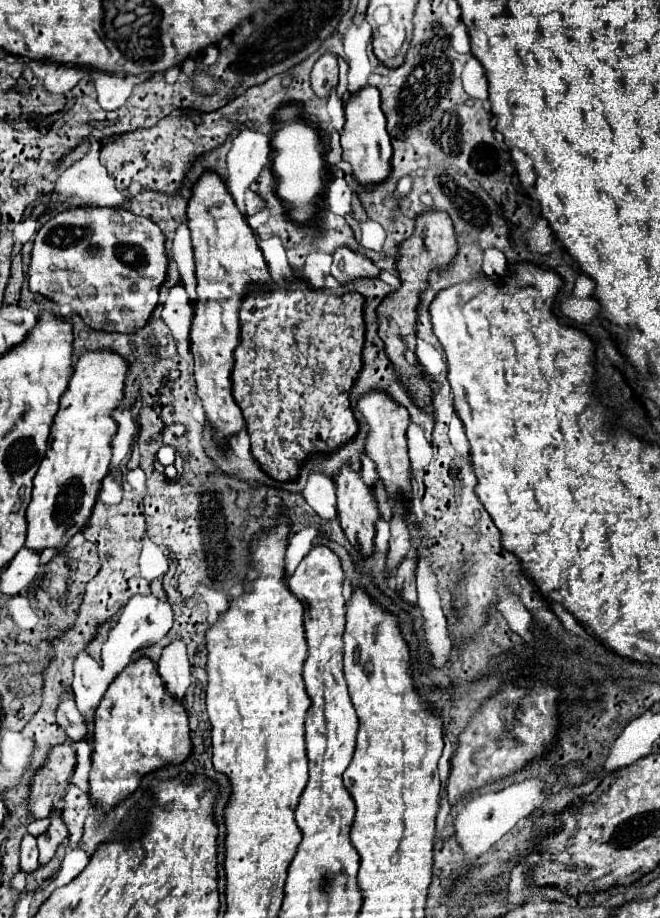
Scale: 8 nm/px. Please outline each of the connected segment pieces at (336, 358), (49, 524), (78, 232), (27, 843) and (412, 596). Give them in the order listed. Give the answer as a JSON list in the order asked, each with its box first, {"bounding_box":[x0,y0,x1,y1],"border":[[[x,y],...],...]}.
[{"bounding_box":[232,280,366,482],"border":[[[294,280],[288,286],[284,286],[282,290],[248,294],[246,300],[242,302],[242,310],[240,310],[242,332],[240,332],[240,344],[234,350],[232,396],[234,396],[236,404],[240,406],[240,410],[244,414],[244,420],[246,420],[246,428],[248,428],[248,434],[250,434],[252,456],[256,458],[260,468],[272,480],[278,480],[278,482],[296,480],[300,476],[300,468],[304,466],[304,462],[312,454],[332,454],[334,450],[338,450],[340,446],[344,446],[346,442],[350,442],[358,434],[358,422],[356,422],[356,418],[352,414],[352,408],[350,408],[350,390],[352,390],[352,382],[356,382],[356,374],[360,372],[360,362],[362,362],[360,354],[362,354],[362,348],[364,348],[364,332],[366,332],[362,312],[364,312],[364,298],[360,294],[346,294],[346,296],[338,298],[338,296],[332,296],[328,290],[312,290],[308,286],[308,282],[304,282],[304,280]]]},{"bounding_box":[26,352,128,552],"border":[[[92,352],[80,356],[68,388],[62,394],[60,410],[54,416],[46,458],[34,476],[32,502],[26,512],[26,548],[36,552],[52,548],[62,552],[70,538],[88,524],[100,482],[108,474],[112,460],[110,438],[116,432],[116,422],[110,412],[124,398],[126,374],[128,362],[118,354]]]},{"bounding_box":[28,208,168,334],"border":[[[68,208],[36,234],[28,270],[30,290],[56,304],[70,304],[92,330],[132,334],[148,324],[158,306],[158,290],[168,274],[164,242],[156,224],[124,208]]]},{"bounding_box":[20,834,40,874],"border":[[[26,834],[24,840],[22,840],[22,848],[20,848],[20,866],[26,874],[32,874],[34,870],[40,868],[40,862],[38,862],[38,848],[36,848],[36,838]]]},{"bounding_box":[394,558,416,606],"border":[[[404,558],[394,574],[396,578],[396,592],[412,606],[416,606],[416,560]]]}]

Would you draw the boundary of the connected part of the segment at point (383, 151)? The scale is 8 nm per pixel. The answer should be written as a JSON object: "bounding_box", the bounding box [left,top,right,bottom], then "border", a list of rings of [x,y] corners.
{"bounding_box":[340,86,392,186],"border":[[[366,86],[350,98],[344,110],[346,110],[346,124],[340,134],[344,148],[342,160],[350,164],[352,176],[360,186],[376,186],[388,178],[392,160],[392,146],[390,136],[386,132],[386,118],[380,110],[380,92],[372,86]]]}

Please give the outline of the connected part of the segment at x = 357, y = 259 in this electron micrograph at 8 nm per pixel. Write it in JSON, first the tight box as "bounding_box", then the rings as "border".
{"bounding_box":[332,248,380,284],"border":[[[338,248],[334,252],[332,276],[338,284],[348,284],[358,278],[378,278],[380,270],[366,256],[360,256],[348,248]]]}

